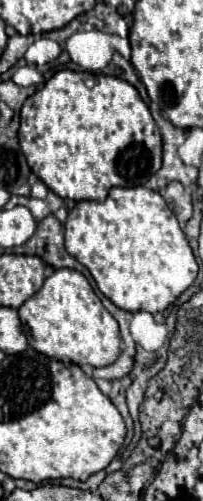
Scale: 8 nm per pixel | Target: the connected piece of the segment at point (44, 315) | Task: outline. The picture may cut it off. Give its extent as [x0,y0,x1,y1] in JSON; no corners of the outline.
[19,268,121,368]

